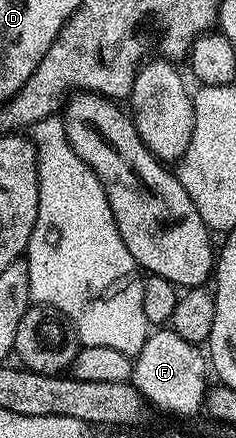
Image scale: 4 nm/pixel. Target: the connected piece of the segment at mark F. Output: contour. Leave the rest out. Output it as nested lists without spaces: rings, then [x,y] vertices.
[[[161,326],[150,331],[143,350],[133,361],[133,379],[131,383],[143,394],[146,404],[161,412],[170,412],[173,416],[193,416],[202,411],[205,403],[207,383],[207,356],[198,345],[179,338],[172,327]]]

